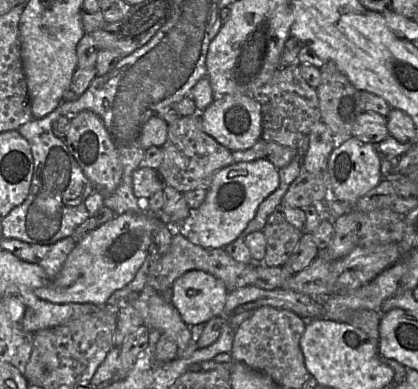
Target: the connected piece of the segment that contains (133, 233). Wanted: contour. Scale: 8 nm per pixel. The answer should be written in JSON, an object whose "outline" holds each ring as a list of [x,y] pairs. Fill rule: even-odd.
{"outline":[[[148,211],[126,212],[99,225],[77,242],[59,274],[48,285],[35,289],[34,294],[54,304],[91,303],[106,306],[110,296],[126,287],[145,262],[157,217]]]}

